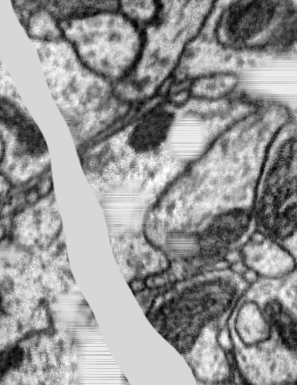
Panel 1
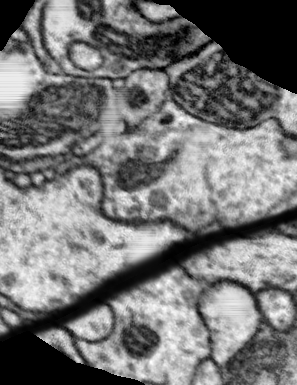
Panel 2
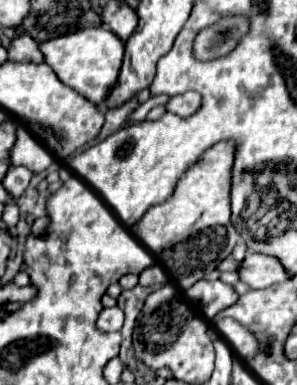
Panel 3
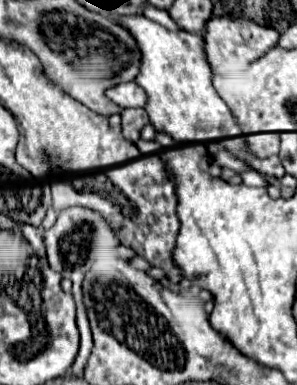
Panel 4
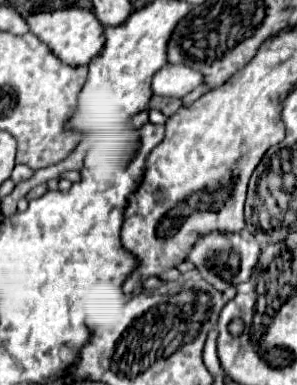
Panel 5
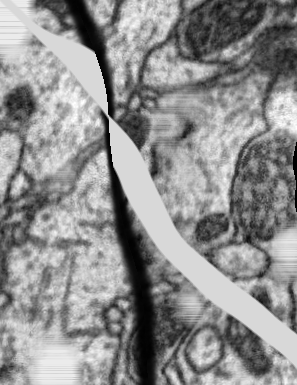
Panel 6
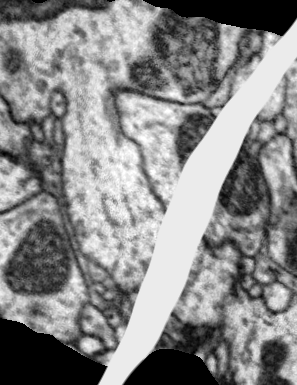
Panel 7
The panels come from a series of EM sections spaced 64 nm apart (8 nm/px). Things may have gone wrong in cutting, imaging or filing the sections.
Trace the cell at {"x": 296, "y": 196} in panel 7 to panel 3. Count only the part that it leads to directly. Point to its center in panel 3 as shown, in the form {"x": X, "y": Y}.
{"x": 171, "y": 331}

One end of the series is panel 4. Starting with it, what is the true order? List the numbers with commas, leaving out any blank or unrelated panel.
4, 5, 2, 6, 1, 3, 7

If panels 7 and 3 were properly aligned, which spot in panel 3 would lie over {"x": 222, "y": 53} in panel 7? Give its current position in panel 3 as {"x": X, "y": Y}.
{"x": 295, "y": 232}

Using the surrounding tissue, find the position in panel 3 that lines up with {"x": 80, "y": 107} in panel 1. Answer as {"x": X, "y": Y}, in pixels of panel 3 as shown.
{"x": 57, "y": 123}

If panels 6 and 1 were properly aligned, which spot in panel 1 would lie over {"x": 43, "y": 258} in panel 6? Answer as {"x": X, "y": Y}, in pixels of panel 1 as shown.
{"x": 21, "y": 259}

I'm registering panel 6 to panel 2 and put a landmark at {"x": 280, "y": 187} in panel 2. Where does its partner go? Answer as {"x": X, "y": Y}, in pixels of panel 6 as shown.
{"x": 222, "y": 92}

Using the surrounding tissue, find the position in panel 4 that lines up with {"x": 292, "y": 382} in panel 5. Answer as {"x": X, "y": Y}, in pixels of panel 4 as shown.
{"x": 3, "y": 376}

